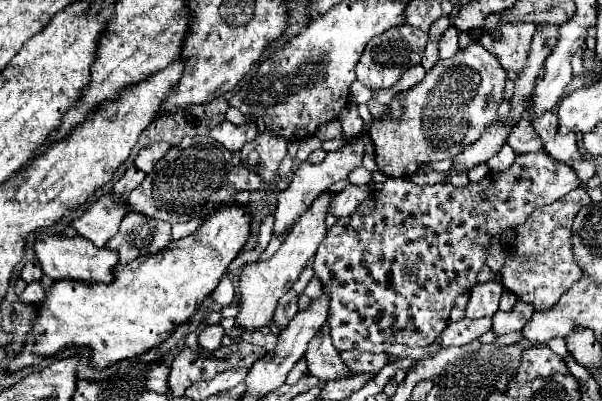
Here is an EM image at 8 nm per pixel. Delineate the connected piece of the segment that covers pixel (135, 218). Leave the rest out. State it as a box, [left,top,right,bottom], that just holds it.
[106,213,170,263]

